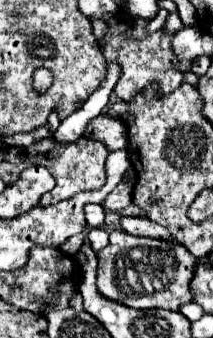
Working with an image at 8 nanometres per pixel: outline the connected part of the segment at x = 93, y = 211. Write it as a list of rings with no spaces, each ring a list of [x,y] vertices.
[[[87,204],[85,216],[87,216],[89,226],[103,226],[103,212],[101,212],[99,204]]]

